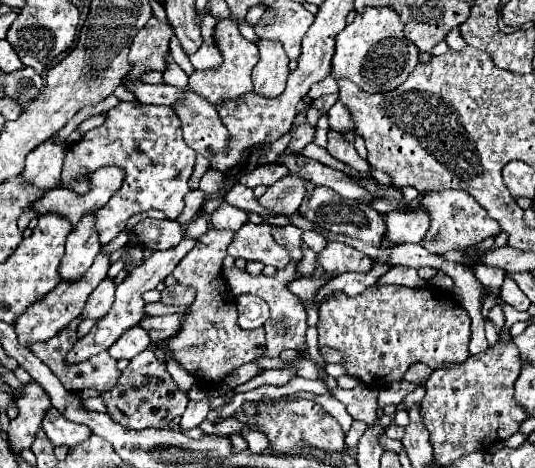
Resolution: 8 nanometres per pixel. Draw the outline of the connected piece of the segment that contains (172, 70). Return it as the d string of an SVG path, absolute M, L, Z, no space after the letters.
M166 55L166 69L162 71L164 85L172 85L176 89L184 89L188 85L188 75L174 63L172 55Z

